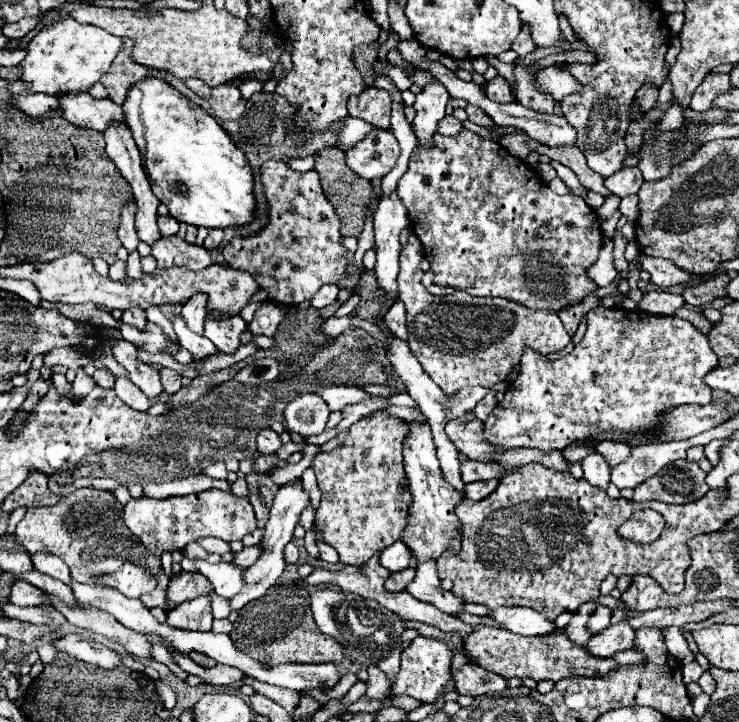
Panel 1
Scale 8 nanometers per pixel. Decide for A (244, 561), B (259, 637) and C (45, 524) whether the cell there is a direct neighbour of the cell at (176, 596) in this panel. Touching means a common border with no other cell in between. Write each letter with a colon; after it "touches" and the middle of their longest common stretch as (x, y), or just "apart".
A: apart
B: apart
C: touches (166, 592)

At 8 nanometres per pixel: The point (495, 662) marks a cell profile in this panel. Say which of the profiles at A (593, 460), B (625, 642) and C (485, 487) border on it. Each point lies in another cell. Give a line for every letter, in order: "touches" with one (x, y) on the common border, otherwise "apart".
A: apart
B: touches (595, 655)
C: apart

